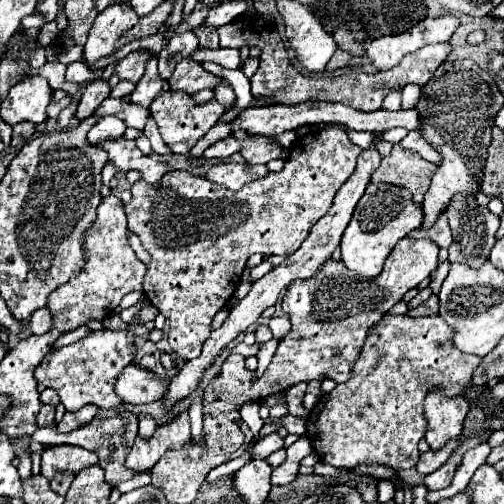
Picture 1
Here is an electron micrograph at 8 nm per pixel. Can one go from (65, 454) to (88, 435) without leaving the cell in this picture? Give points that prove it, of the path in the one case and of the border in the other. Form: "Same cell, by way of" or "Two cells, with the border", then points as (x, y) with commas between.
Two cells, with the border (49, 446), (68, 444), (89, 449), (96, 452), (98, 464)

